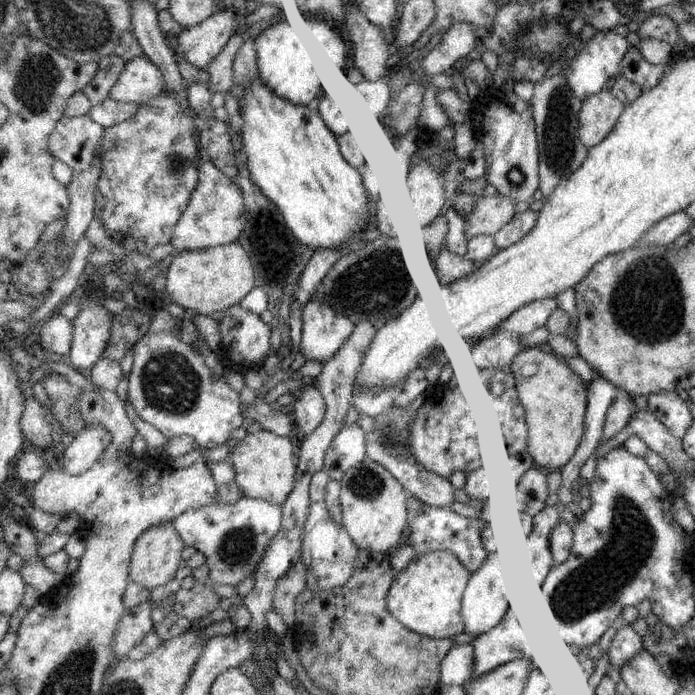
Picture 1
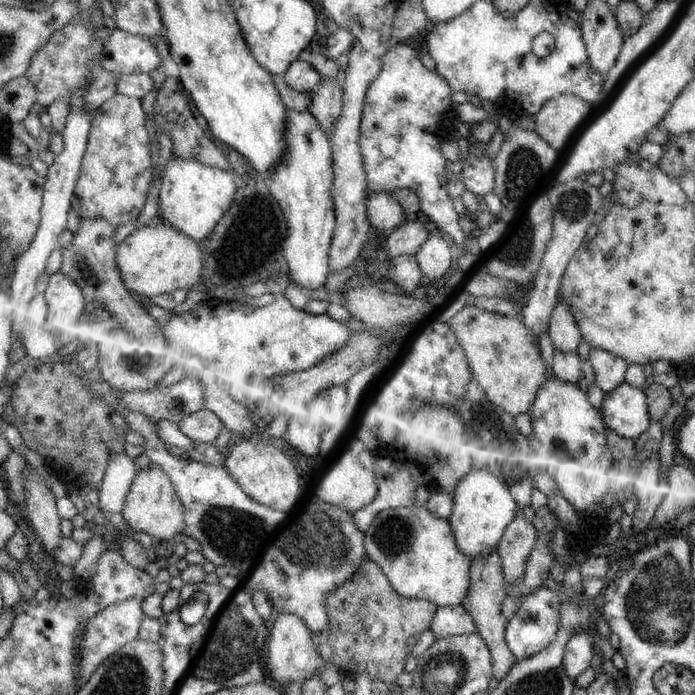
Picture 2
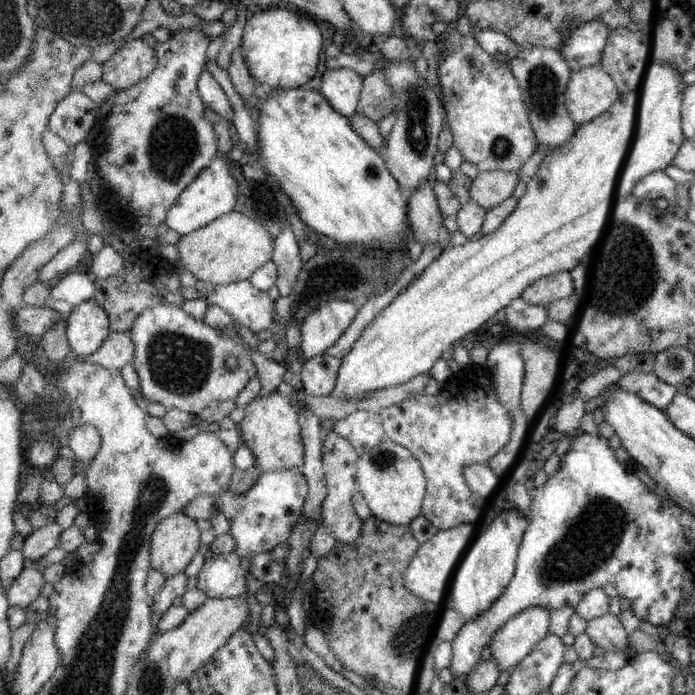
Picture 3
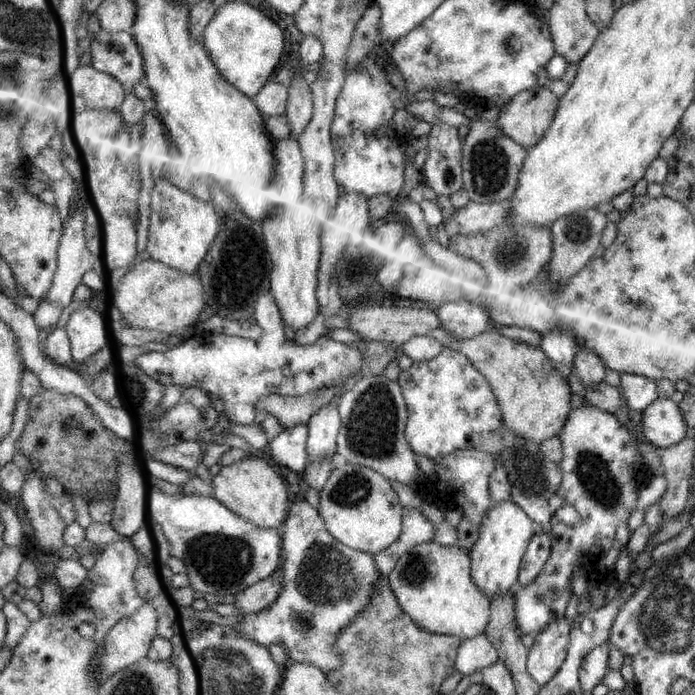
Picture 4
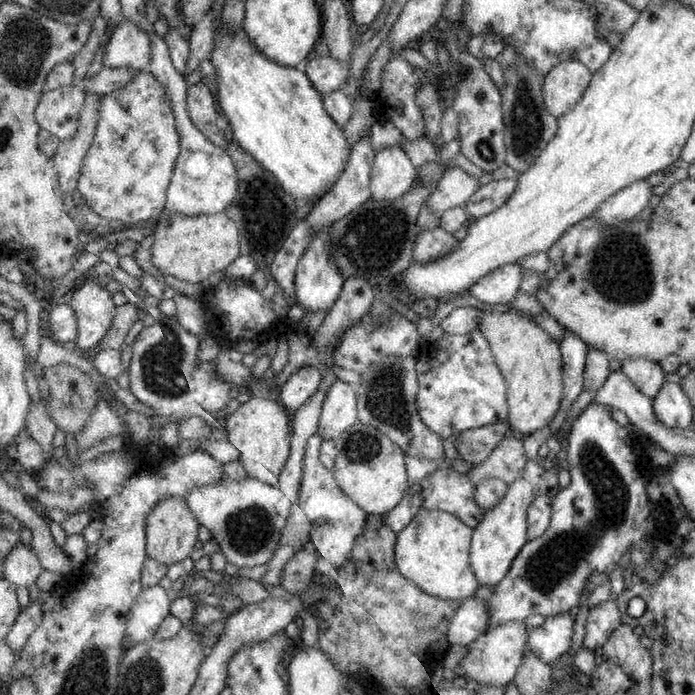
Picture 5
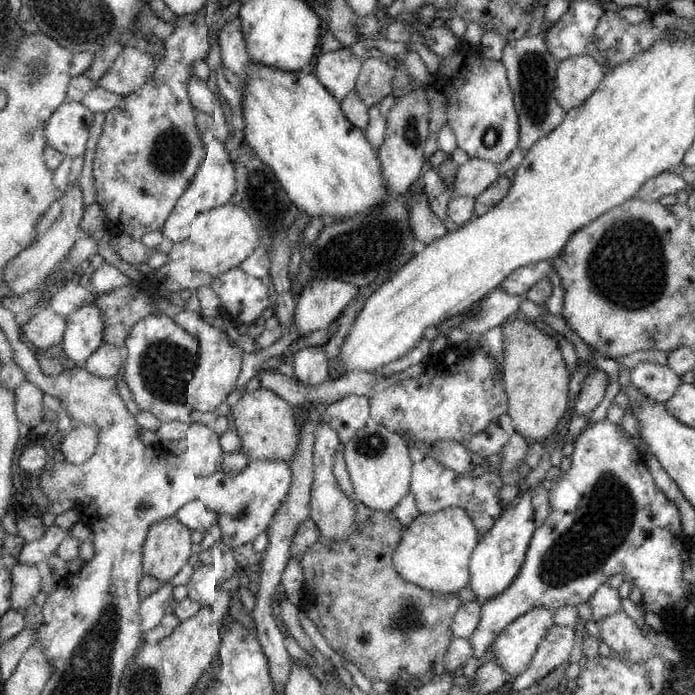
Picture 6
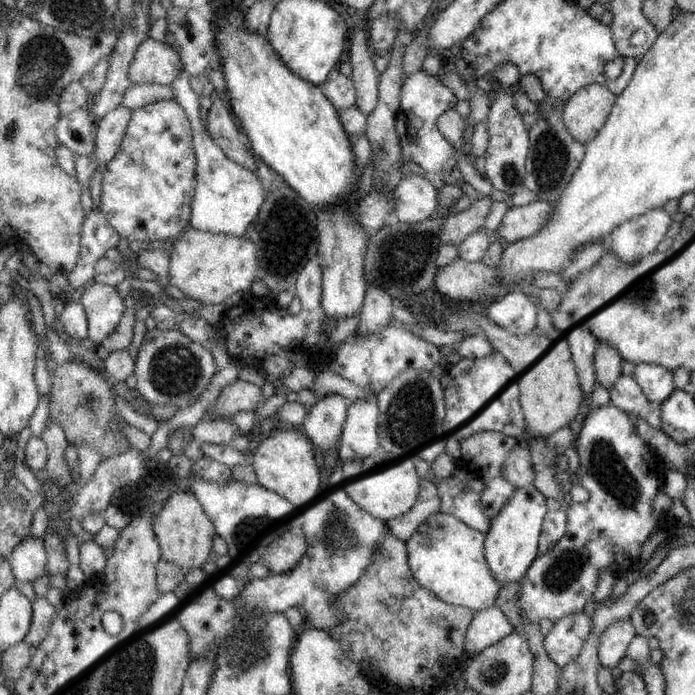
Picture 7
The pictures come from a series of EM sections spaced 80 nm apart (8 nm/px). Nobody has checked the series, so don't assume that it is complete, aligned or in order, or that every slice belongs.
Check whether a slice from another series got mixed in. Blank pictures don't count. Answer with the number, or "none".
none

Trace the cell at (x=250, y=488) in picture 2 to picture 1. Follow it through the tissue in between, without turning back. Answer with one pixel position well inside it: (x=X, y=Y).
(x=265, y=465)

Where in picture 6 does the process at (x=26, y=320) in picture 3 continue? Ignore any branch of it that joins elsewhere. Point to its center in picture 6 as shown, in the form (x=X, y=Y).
(x=48, y=328)

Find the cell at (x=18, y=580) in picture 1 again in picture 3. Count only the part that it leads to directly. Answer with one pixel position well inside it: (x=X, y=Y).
(x=28, y=588)

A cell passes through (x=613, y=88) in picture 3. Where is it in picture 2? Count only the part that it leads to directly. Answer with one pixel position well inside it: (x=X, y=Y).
(x=564, y=123)

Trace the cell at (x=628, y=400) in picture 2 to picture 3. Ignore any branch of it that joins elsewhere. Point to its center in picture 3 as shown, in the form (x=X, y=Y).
(x=694, y=420)

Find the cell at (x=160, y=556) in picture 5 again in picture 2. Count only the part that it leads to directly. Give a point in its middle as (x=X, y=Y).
(x=153, y=507)

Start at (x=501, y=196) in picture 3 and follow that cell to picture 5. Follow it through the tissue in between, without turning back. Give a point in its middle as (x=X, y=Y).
(x=457, y=189)

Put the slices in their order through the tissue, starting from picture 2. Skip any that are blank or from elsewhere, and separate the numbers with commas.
2, 4, 7, 5, 1, 6, 3

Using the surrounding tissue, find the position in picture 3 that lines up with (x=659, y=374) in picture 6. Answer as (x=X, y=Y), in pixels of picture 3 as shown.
(x=647, y=381)

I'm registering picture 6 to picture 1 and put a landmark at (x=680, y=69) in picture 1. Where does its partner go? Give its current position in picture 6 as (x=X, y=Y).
(x=656, y=33)

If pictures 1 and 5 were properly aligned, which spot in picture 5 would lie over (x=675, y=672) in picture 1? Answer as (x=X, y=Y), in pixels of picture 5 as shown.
(x=651, y=639)

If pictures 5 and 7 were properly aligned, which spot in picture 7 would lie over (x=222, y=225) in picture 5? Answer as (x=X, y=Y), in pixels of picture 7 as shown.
(x=244, y=244)

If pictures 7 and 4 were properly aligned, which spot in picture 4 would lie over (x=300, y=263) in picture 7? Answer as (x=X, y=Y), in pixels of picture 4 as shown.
(x=254, y=291)

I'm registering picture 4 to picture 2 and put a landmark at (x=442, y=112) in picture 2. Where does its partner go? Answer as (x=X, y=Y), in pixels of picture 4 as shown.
(x=406, y=118)

